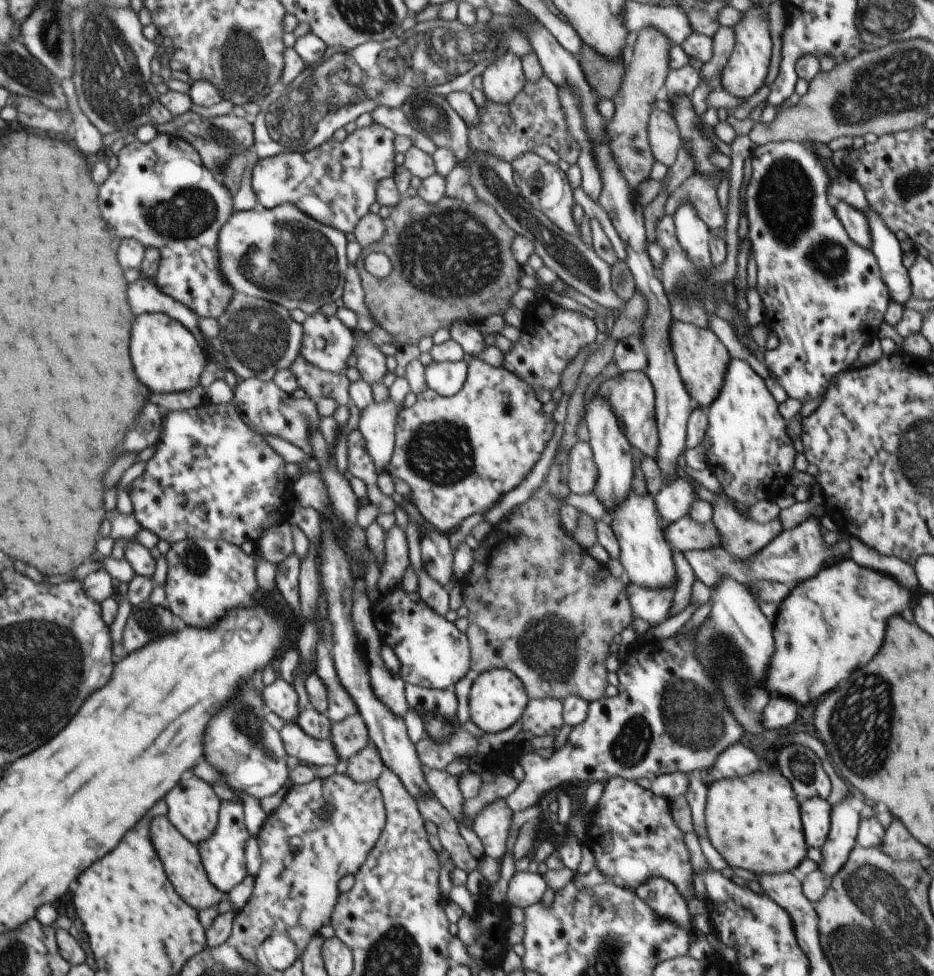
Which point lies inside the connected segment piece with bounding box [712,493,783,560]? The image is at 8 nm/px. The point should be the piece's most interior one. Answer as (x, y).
(741, 537)

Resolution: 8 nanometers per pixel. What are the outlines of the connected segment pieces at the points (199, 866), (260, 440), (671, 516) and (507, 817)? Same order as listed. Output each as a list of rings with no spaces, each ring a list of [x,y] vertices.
[[[167,816],[156,818],[156,826],[152,826],[152,845],[164,864],[168,878],[172,878],[172,884],[176,886],[176,890],[180,890],[180,896],[184,898],[184,902],[196,910],[202,910],[218,905],[225,899],[225,894],[220,892],[207,875],[198,846],[180,834],[178,828],[171,823]]]
[[[206,400],[200,406],[190,408],[189,410],[172,411],[164,409],[164,412],[162,412],[162,422],[164,422],[164,426],[162,426],[164,432],[163,435],[160,434],[160,440],[155,443],[157,446],[155,453],[146,462],[144,472],[129,485],[129,497],[133,506],[133,514],[142,526],[142,529],[150,530],[156,534],[156,538],[166,541],[171,547],[181,541],[196,539],[226,540],[227,542],[232,542],[232,545],[240,547],[248,540],[255,543],[266,528],[288,521],[293,498],[290,491],[291,482],[285,472],[286,462],[280,457],[280,454],[277,454],[270,447],[270,444],[266,442],[263,436],[260,436],[250,426],[247,426],[238,409],[231,403],[215,404]]]
[[[680,477],[674,480],[674,484],[664,484],[654,496],[660,520],[664,519],[670,523],[686,516],[694,500],[699,500],[694,484]]]
[[[502,798],[482,808],[482,812],[474,820],[472,830],[482,842],[484,856],[498,860],[506,853],[513,814]]]

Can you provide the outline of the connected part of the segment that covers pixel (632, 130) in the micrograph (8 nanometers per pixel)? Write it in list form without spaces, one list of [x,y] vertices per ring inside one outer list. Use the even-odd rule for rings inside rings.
[[[648,26],[640,30],[634,44],[634,56],[621,83],[620,93],[613,99],[615,114],[607,122],[607,132],[611,139],[613,156],[633,193],[637,192],[637,187],[644,180],[650,178],[655,162],[648,139],[649,119],[654,109],[653,105],[661,98],[671,70],[669,51],[672,46],[671,41],[659,29]]]

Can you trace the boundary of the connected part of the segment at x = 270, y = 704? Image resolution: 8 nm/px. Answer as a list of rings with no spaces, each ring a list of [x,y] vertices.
[[[277,679],[264,688],[263,702],[272,713],[287,723],[294,722],[300,714],[298,710],[298,694],[293,686],[282,679]]]

